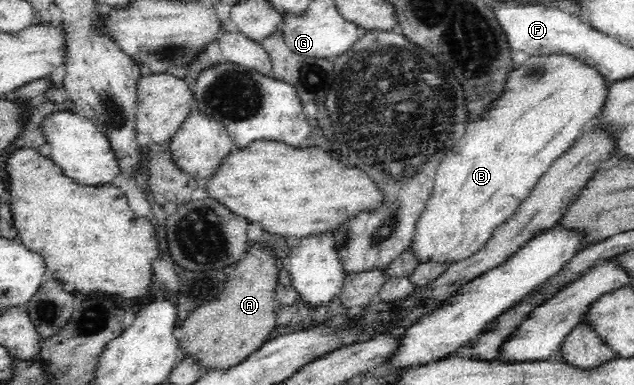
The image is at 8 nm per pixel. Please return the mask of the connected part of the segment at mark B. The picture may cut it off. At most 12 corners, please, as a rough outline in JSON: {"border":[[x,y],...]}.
{"border":[[531,55],[436,167],[420,263],[473,255],[601,115],[610,83]]}

